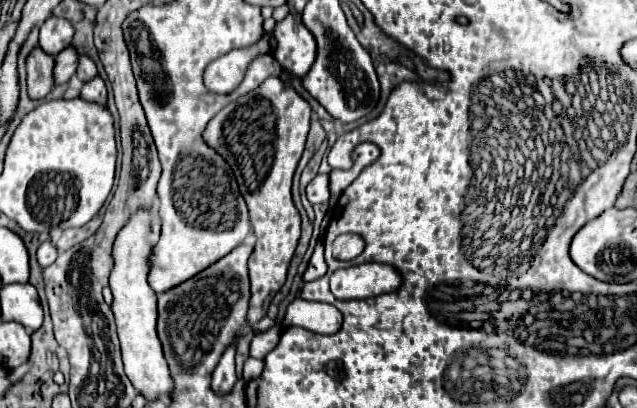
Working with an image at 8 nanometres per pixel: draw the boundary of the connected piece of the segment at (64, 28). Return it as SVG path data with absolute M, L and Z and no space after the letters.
M50 16L40 26L40 48L44 52L50 52L52 56L56 56L58 52L62 52L70 44L72 34L74 34L74 28L70 26L68 20Z

